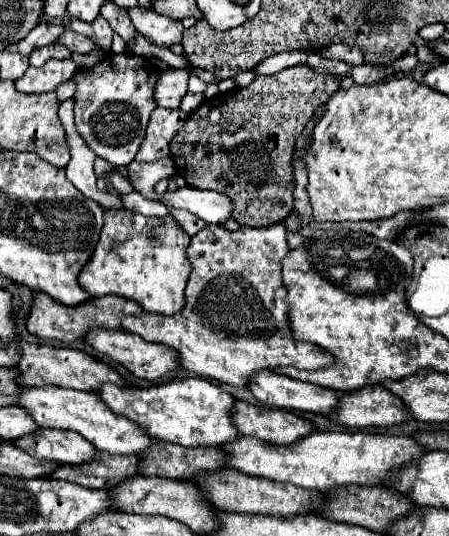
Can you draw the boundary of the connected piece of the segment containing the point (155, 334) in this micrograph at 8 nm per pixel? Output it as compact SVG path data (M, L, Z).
M283 222L267 226L267 228L251 228L243 226L237 232L229 232L223 226L205 226L191 238L187 248L187 258L193 266L189 284L185 288L187 304L183 312L175 316L165 316L161 320L159 314L145 312L143 316L123 316L123 330L139 334L147 342L159 342L171 346L179 352L179 362L185 370L195 376L225 382L229 386L247 388L253 374L261 370L275 370L281 366L295 366L303 370L319 370L335 364L335 356L327 350L293 338L289 308L291 302L287 298L287 288L281 278L281 260L287 258L287 232Z

